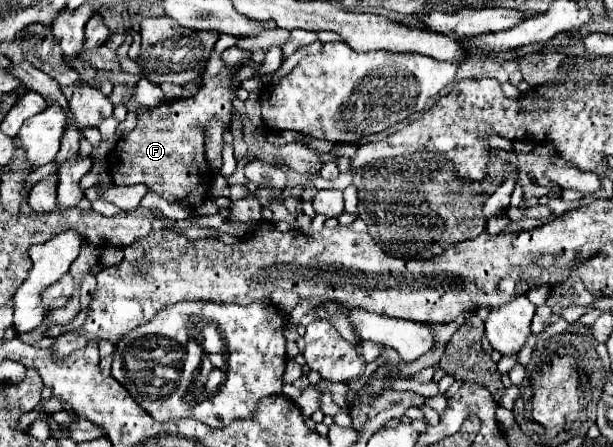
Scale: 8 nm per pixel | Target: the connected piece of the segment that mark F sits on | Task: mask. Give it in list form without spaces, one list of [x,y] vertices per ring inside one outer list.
[[[213,55],[203,73],[203,85],[197,95],[189,99],[179,99],[173,103],[163,103],[159,107],[139,107],[137,127],[121,137],[109,155],[109,173],[115,185],[131,186],[143,183],[149,191],[159,193],[167,201],[183,203],[195,207],[203,203],[207,187],[211,181],[211,169],[205,161],[205,135],[203,129],[209,119],[217,117],[223,125],[231,119],[231,101],[235,93],[231,91],[231,75],[219,55]]]

